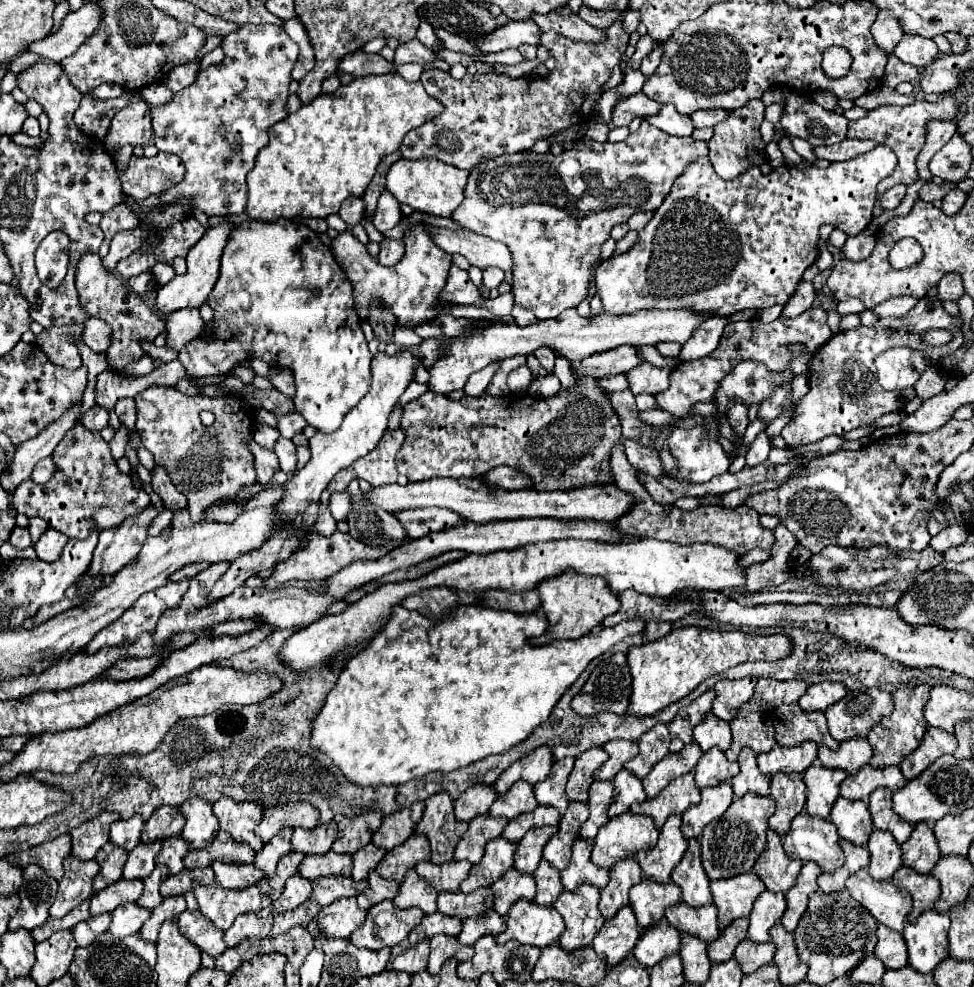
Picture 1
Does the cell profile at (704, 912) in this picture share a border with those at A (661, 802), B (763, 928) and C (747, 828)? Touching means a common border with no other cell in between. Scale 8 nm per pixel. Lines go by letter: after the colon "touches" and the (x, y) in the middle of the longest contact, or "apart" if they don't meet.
A: apart
B: apart
C: apart

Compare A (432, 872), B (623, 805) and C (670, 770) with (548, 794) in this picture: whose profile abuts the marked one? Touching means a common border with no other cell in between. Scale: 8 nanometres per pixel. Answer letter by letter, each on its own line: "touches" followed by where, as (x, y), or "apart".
A: apart
B: apart
C: apart

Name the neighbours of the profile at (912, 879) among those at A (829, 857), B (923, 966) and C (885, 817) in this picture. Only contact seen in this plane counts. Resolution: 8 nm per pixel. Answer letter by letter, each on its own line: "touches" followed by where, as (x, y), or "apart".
A: apart
B: touches (919, 914)
C: apart

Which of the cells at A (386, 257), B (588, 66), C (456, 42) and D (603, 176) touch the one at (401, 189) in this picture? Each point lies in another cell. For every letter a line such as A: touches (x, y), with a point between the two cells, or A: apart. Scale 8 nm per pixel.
A: apart
B: touches (438, 160)
C: apart
D: touches (462, 194)

